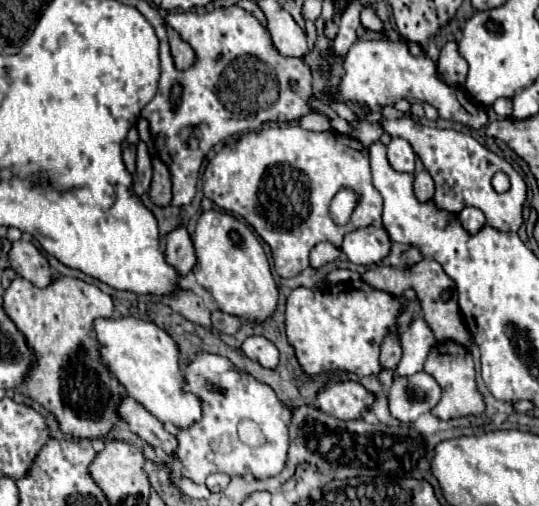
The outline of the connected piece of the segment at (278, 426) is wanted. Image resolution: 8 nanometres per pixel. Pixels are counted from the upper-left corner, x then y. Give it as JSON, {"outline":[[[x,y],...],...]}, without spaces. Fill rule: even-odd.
{"outline":[[[200,353],[192,363],[184,367],[186,391],[192,391],[202,399],[204,415],[198,423],[190,429],[178,431],[178,451],[174,459],[182,465],[182,475],[190,477],[196,483],[204,483],[210,473],[226,473],[230,477],[252,473],[256,479],[274,477],[286,465],[288,453],[288,427],[282,419],[284,405],[278,401],[276,393],[256,381],[248,373],[240,373],[226,357]],[[242,421],[258,423],[266,443],[260,447],[246,445],[240,435],[238,427]]]}

